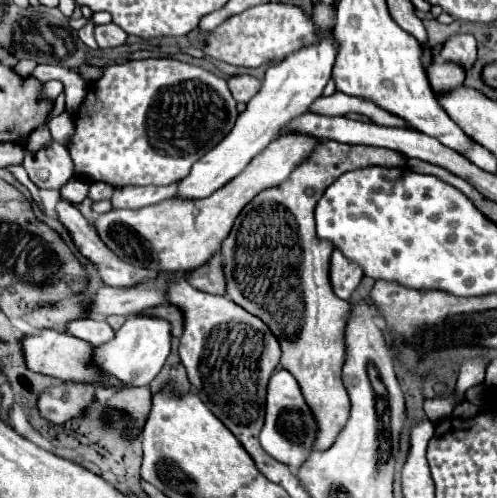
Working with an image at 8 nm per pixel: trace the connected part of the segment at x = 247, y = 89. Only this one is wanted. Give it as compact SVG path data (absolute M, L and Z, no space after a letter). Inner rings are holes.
M232 75L228 79L228 87L238 103L248 103L260 91L262 81L258 81L252 75Z

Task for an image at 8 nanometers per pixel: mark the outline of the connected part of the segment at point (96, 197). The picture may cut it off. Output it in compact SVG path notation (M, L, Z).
M90 183L90 191L88 197L92 201L100 201L100 199L110 199L114 193L114 187L106 185L106 183Z

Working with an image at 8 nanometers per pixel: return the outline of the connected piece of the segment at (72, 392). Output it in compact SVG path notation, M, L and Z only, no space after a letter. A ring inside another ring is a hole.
M66 383L50 387L38 399L40 413L52 423L64 423L80 417L96 397L96 389L98 385L90 383Z

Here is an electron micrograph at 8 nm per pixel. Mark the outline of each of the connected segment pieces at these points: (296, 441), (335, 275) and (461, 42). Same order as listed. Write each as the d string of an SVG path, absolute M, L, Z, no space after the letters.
M280 369L270 377L268 383L268 401L266 401L266 423L260 433L260 443L270 453L274 459L280 463L298 469L312 453L312 445L316 441L318 427L316 427L316 417L308 403L304 401L304 395L300 391L298 381L290 371Z
M334 251L330 259L329 275L335 295L340 299L350 299L364 273L360 267L356 267L356 263L344 259L340 251Z
M470 35L450 37L440 51L440 59L446 63L456 63L464 71L470 71L476 63L476 39Z

